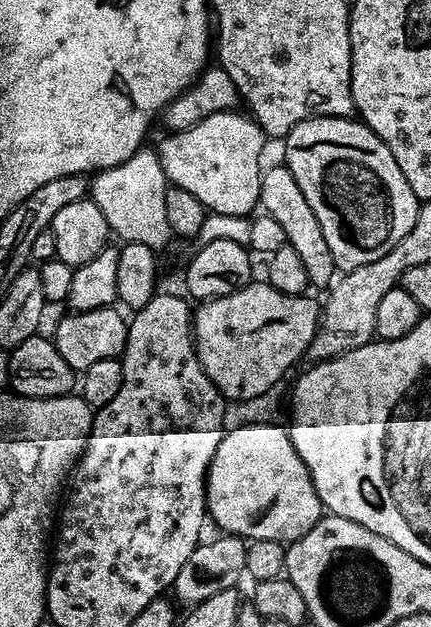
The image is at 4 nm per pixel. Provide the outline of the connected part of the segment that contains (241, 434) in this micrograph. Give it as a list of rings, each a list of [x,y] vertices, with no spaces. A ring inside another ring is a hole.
[[[244,424],[241,428],[225,431],[222,442],[208,467],[208,506],[207,515],[220,527],[221,533],[242,536],[251,542],[260,539],[295,542],[325,515],[326,509],[320,503],[318,490],[306,470],[306,462],[294,450],[287,427],[276,424]]]

